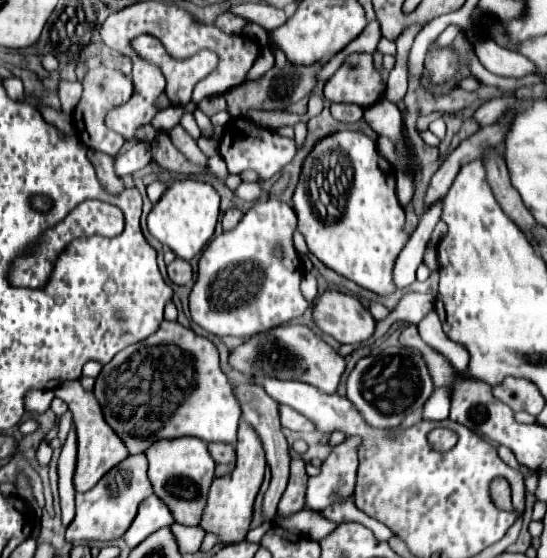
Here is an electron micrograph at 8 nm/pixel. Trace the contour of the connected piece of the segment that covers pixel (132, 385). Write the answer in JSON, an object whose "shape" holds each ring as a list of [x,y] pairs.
{"shape":[[[163,320],[153,336],[125,348],[115,360],[103,366],[103,380],[95,380],[95,398],[103,408],[107,424],[125,442],[129,452],[145,452],[155,440],[179,436],[197,436],[205,442],[229,444],[237,440],[241,408],[235,400],[233,386],[219,368],[217,348],[211,340],[197,336],[191,328],[185,328],[179,322]]]}

